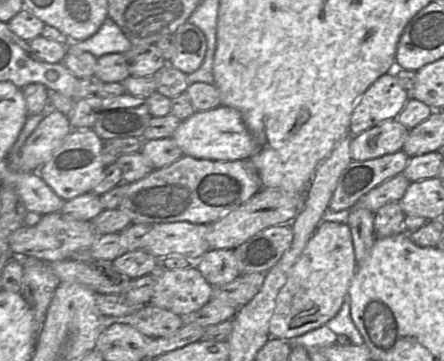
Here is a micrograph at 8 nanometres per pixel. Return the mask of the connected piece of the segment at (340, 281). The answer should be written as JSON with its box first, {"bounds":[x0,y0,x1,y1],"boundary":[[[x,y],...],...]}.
{"bounds":[269,219,356,340],"boundary":[[[343,219],[322,220],[277,295],[269,323],[270,337],[289,340],[325,325],[339,312],[356,269],[349,226]]]}

